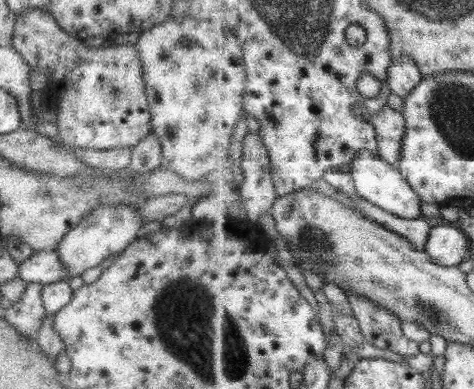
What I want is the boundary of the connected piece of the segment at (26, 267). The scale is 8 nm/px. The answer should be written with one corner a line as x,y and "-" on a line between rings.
56,250
32,252
26,259
18,264
16,278
18,283
39,283
41,286
68,281
66,269
57,257

